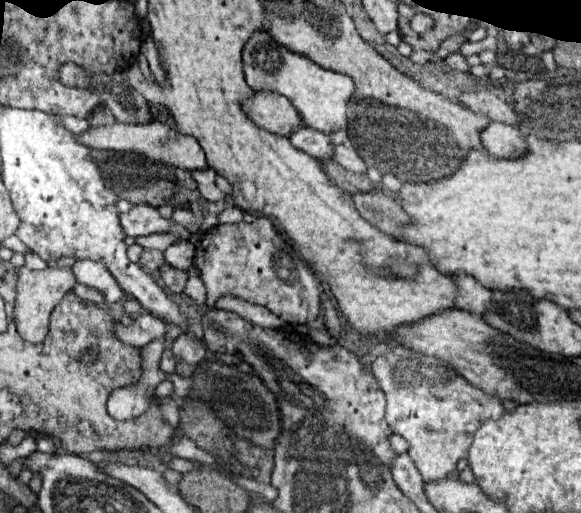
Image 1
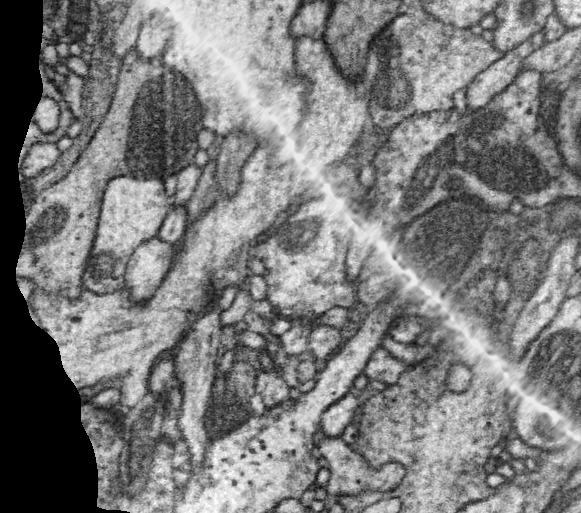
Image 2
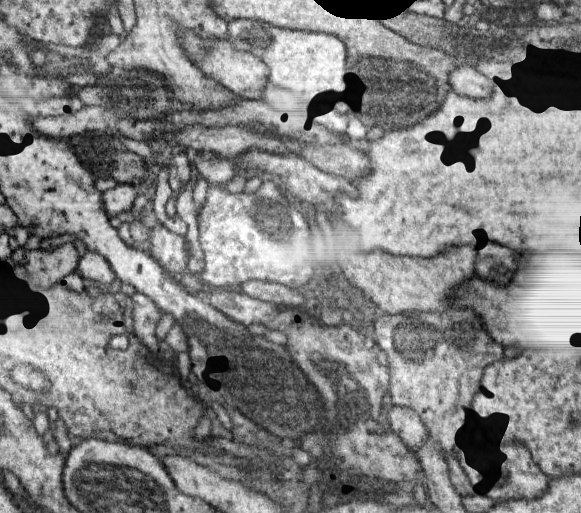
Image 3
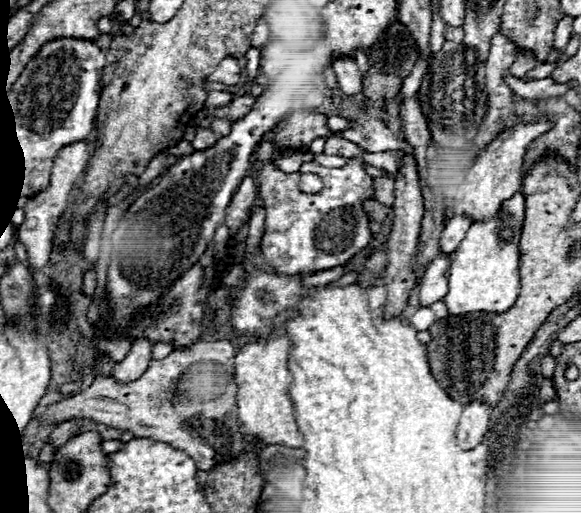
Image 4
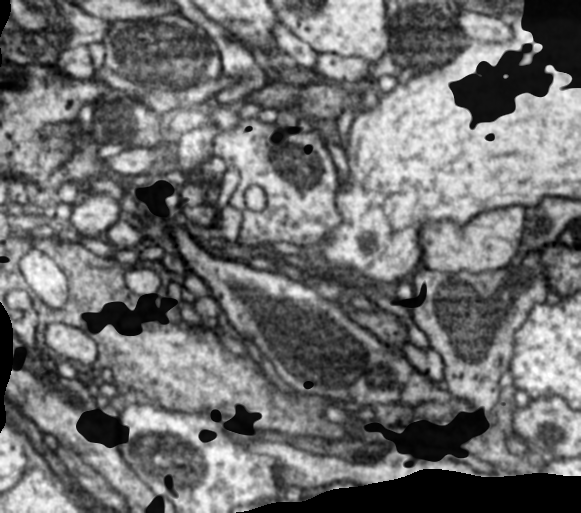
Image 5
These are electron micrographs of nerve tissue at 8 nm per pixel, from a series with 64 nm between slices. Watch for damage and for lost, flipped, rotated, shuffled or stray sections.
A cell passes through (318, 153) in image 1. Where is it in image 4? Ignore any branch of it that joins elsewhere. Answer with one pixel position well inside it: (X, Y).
(454, 231)

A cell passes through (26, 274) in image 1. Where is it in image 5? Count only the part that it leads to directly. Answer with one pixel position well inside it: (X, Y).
(99, 212)

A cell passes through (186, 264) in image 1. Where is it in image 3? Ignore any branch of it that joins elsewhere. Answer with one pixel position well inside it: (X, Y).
(178, 226)

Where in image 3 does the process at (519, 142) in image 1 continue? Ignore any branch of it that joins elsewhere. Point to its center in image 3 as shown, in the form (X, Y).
(466, 80)

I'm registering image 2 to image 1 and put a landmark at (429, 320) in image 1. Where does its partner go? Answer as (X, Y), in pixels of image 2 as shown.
(334, 73)

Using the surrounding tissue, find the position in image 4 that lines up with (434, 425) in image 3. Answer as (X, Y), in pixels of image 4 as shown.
(124, 403)

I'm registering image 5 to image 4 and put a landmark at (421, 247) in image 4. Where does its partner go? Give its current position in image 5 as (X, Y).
(317, 86)

